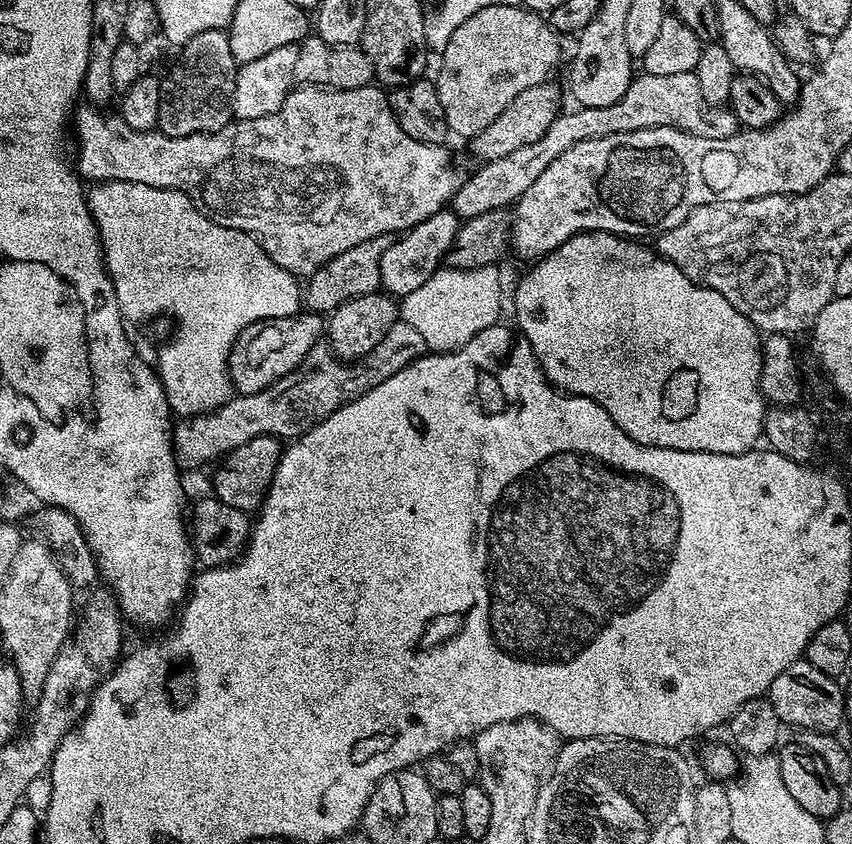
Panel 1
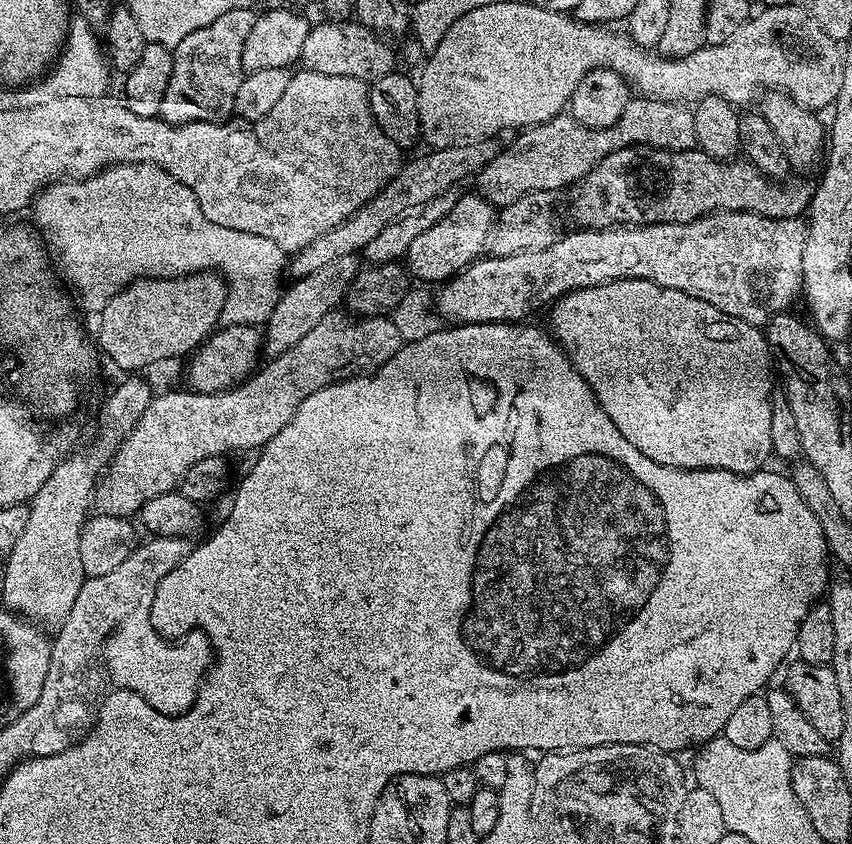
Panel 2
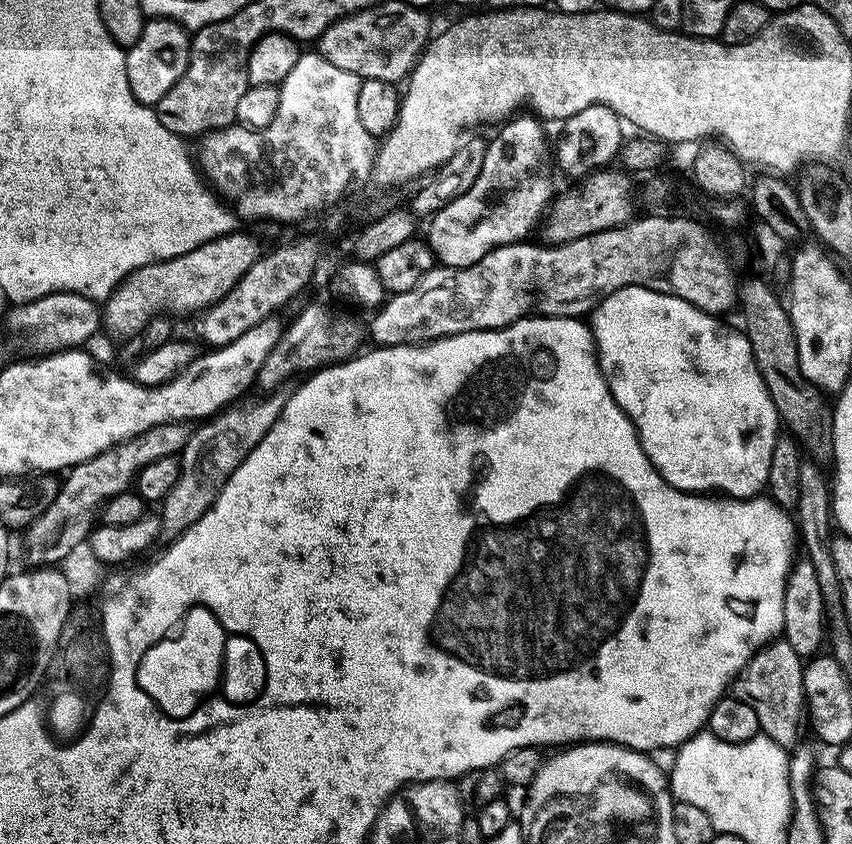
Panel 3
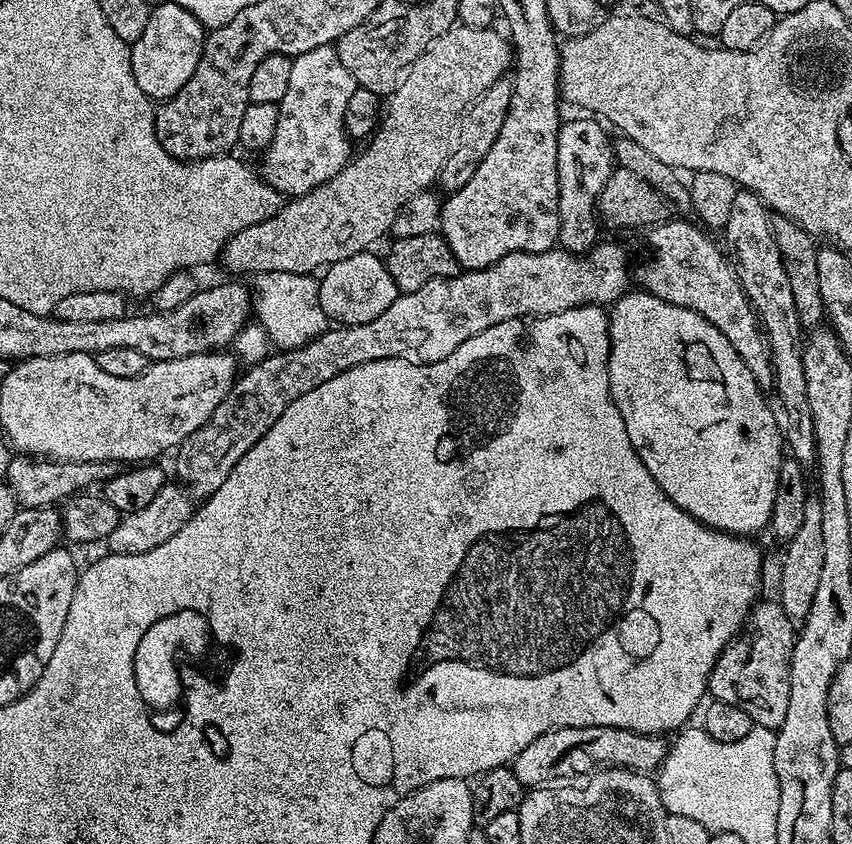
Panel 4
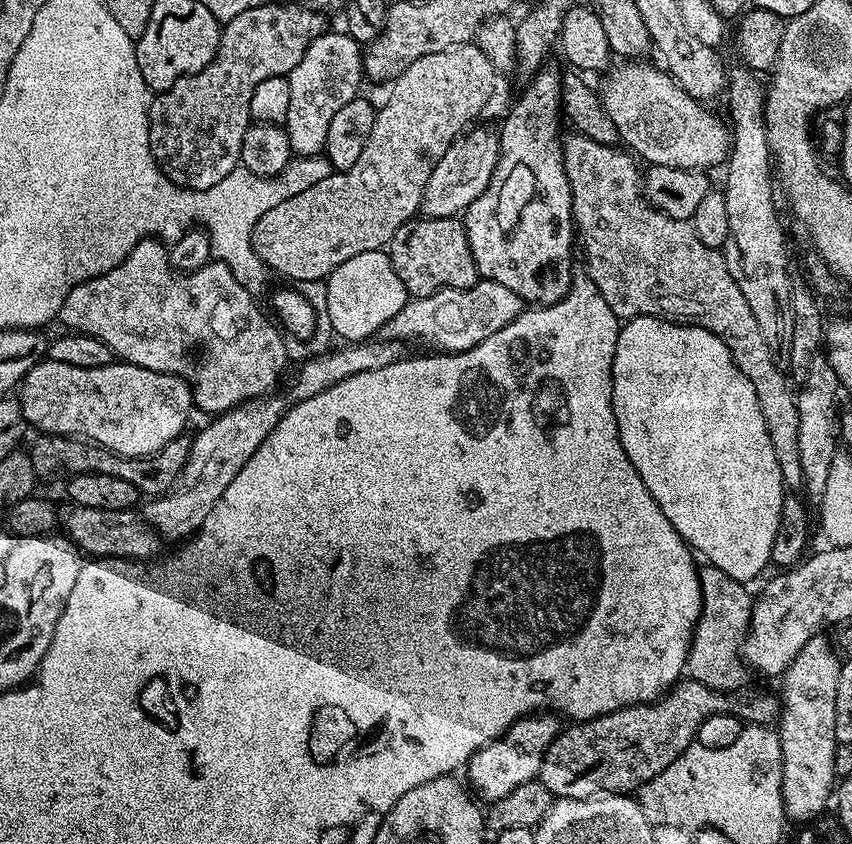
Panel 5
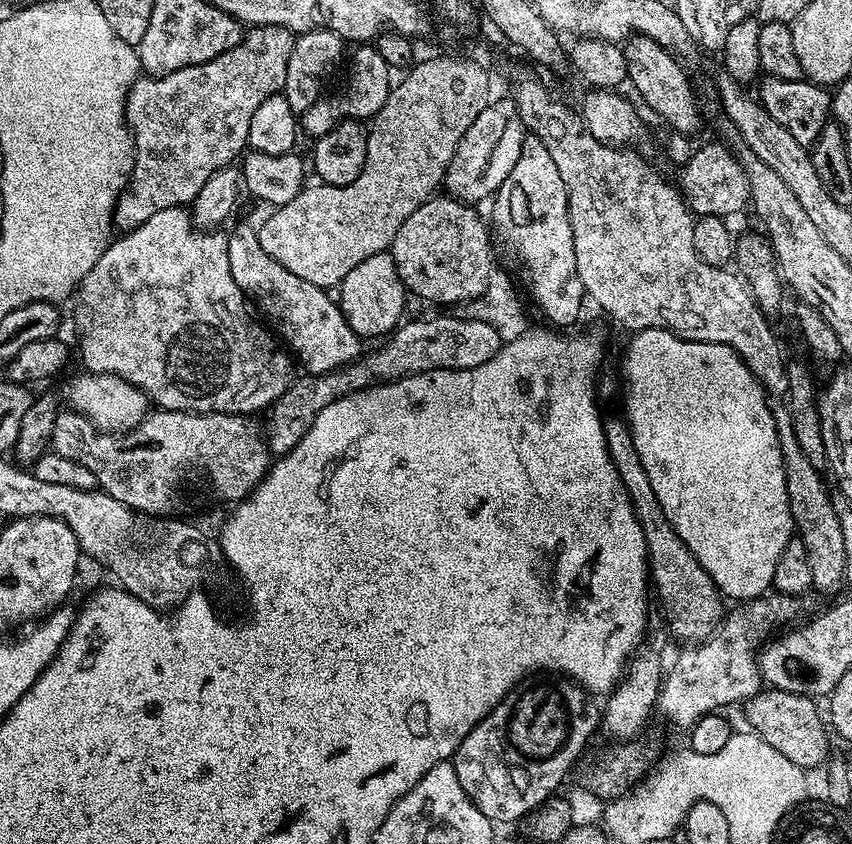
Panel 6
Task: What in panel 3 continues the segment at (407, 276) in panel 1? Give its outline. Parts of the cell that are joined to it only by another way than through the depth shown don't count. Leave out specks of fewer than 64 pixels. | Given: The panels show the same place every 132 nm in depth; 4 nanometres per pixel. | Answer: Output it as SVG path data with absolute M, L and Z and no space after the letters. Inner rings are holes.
M522 114L517 118L509 119L499 129L501 132L492 141L487 141L486 158L482 158L482 174L478 174L474 186L470 186L470 190L466 190L462 198L454 198L450 206L442 206L442 210L438 210L427 221L426 243L431 248L433 257L443 267L465 268L477 264L495 248L523 241L527 237L524 235L531 230L532 223L534 228L537 221L541 219L542 213L554 196L551 182L540 173L540 163L544 160L543 127L545 128L545 125L532 114Z

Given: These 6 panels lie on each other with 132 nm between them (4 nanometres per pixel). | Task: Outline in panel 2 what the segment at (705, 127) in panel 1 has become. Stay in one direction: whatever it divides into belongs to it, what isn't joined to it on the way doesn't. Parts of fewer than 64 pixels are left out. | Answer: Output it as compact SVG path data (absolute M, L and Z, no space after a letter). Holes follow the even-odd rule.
M643 98L629 99L626 110L618 122L609 128L584 128L570 114L555 116L544 124L537 124L531 128L523 129L520 136L508 149L497 151L496 157L475 177L479 195L483 196L493 206L503 206L510 202L518 202L523 196L535 196L545 194L544 192L556 192L559 188L571 189L579 184L580 179L595 168L602 158L614 154L623 148L634 148L649 144L652 148L664 148L665 153L687 152L696 144L696 127L694 126L694 115L688 112L687 107L676 102L649 102Z

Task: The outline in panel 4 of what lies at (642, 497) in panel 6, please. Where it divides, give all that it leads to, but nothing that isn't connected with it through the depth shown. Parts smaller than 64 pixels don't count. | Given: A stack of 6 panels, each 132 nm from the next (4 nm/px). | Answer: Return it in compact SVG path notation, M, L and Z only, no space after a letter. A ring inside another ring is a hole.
M779 599L763 600L753 604L751 612L748 613L747 631L732 639L722 650L718 662L714 662L708 676L708 692L712 700L730 702L730 706L746 710L755 727L779 730L786 718L786 709L790 707L790 658L798 632L794 621L786 618L786 610L782 610Z

